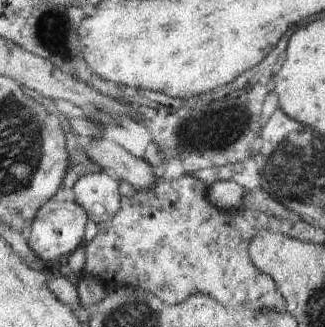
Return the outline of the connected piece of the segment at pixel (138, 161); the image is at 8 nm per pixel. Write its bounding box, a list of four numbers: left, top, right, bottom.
[85,138,157,190]

